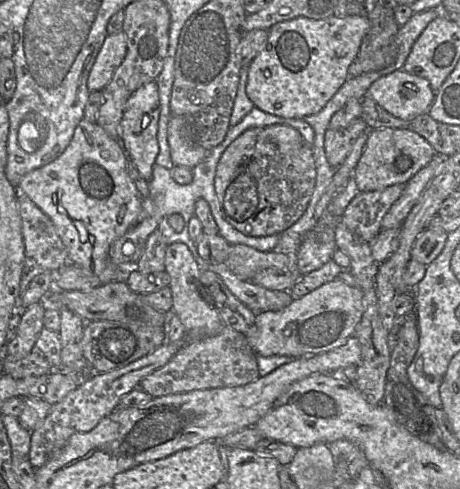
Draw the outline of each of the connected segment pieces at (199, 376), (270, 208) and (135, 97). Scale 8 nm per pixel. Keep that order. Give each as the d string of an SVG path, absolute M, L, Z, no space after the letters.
M224 326L216 335L188 341L166 365L143 378L138 388L156 398L193 390L243 386L259 377L256 354L246 336Z
M251 128L223 152L216 169L215 190L224 219L246 236L279 235L306 211L316 184L316 166L311 145L281 153L265 138L264 128Z
M156 81L146 83L137 89L127 100L120 123L119 141L128 159L135 165L140 175L149 182L153 166L159 153L157 139L160 101Z

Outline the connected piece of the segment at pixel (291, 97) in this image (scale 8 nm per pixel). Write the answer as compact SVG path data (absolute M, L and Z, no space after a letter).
M332 16L322 20L297 17L274 24L268 30L265 47L249 65L246 84L248 98L262 111L284 118L304 119L317 114L350 77L349 67L357 58L369 29L367 16Z

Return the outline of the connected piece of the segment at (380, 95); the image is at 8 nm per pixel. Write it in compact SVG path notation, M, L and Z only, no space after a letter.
M397 70L376 80L365 96L394 117L409 120L428 113L436 93L427 79Z

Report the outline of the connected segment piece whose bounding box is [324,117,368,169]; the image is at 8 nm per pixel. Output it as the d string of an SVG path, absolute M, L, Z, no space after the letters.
M359 117L343 129L327 129L324 149L328 163L337 169L346 160L356 139L367 130L368 125Z

